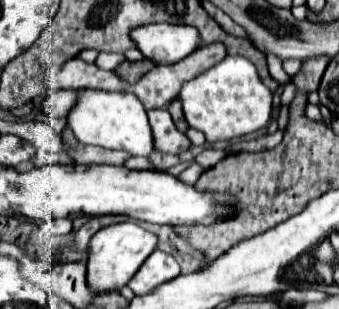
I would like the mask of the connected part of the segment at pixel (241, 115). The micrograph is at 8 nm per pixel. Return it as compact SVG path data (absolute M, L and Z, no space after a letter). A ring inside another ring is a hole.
M226 56L222 62L186 80L180 90L186 122L204 132L208 142L232 140L266 126L272 114L272 92L258 76L256 66L244 56Z

